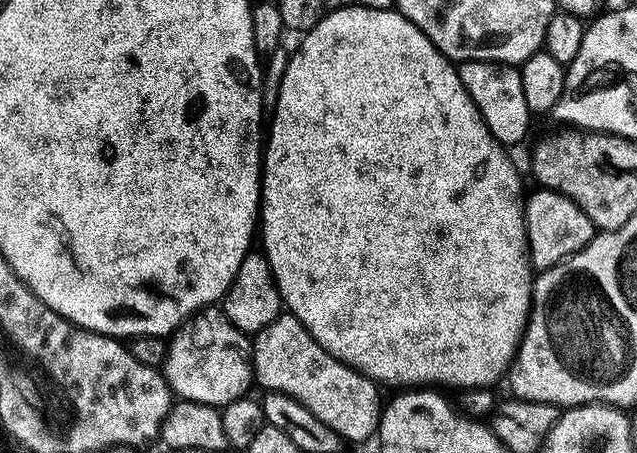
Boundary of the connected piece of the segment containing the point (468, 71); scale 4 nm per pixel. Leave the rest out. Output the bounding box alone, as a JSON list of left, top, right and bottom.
[458,62,532,148]

